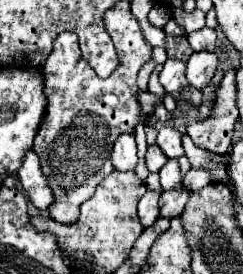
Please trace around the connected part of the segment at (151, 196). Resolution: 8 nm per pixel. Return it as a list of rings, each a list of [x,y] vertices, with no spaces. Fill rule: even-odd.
[[[147,189],[147,193],[141,197],[139,219],[141,219],[143,227],[151,227],[157,221],[157,217],[159,217],[159,197],[161,197],[161,191],[153,191],[153,189]]]

